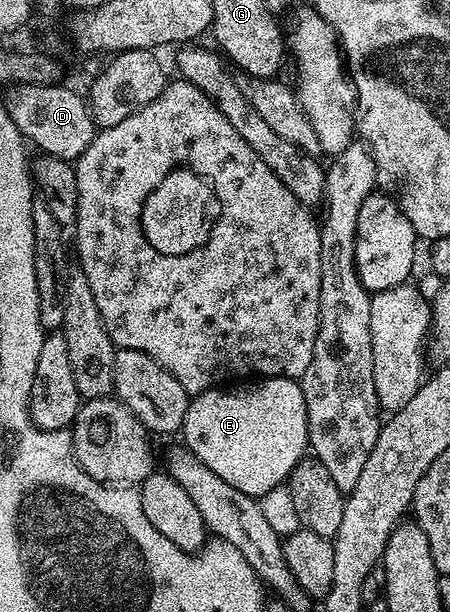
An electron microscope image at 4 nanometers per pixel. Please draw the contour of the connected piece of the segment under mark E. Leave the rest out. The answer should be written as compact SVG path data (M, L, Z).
M265 377L254 383L239 383L234 387L216 387L191 397L185 411L185 423L181 430L182 444L209 471L221 475L225 483L233 483L237 491L262 499L269 491L280 488L308 452L307 412L303 386L293 377Z

